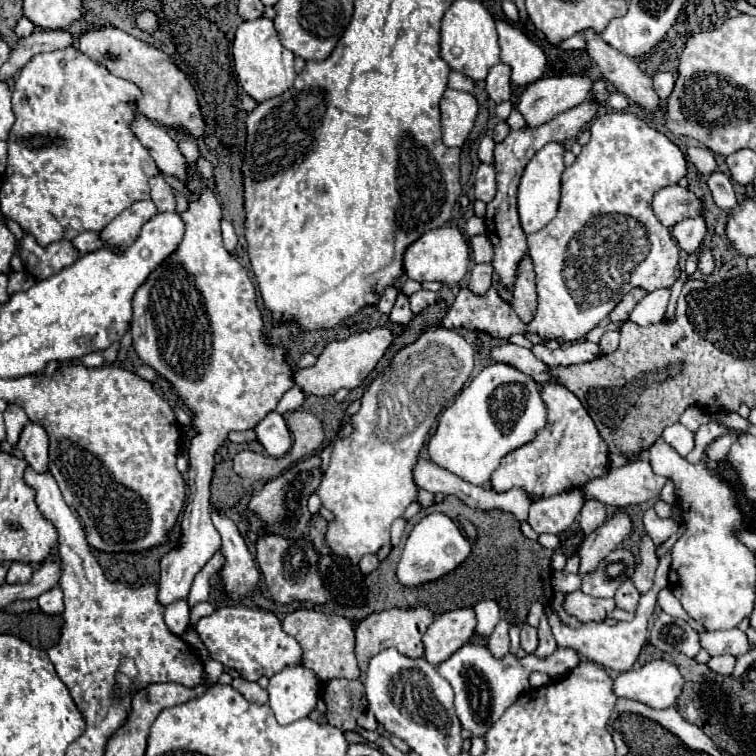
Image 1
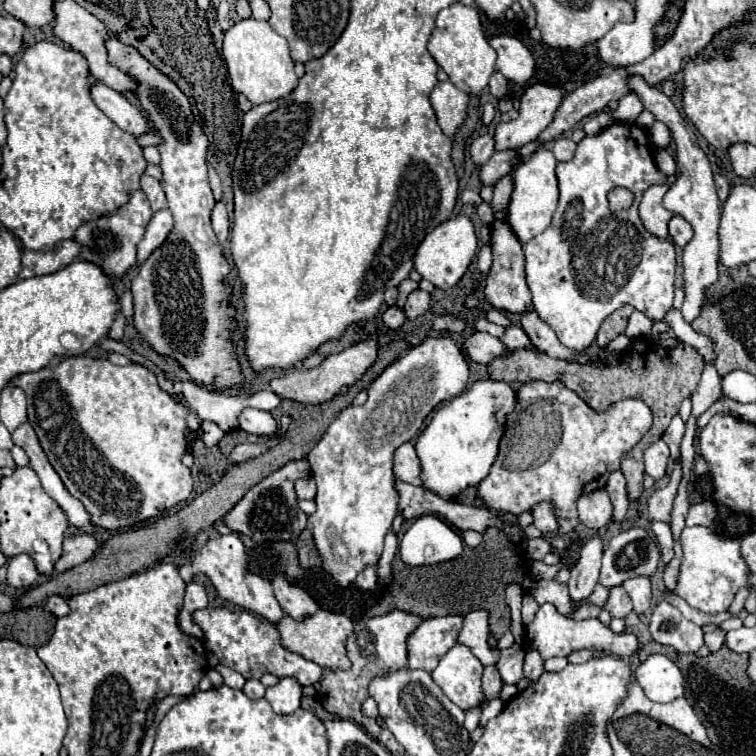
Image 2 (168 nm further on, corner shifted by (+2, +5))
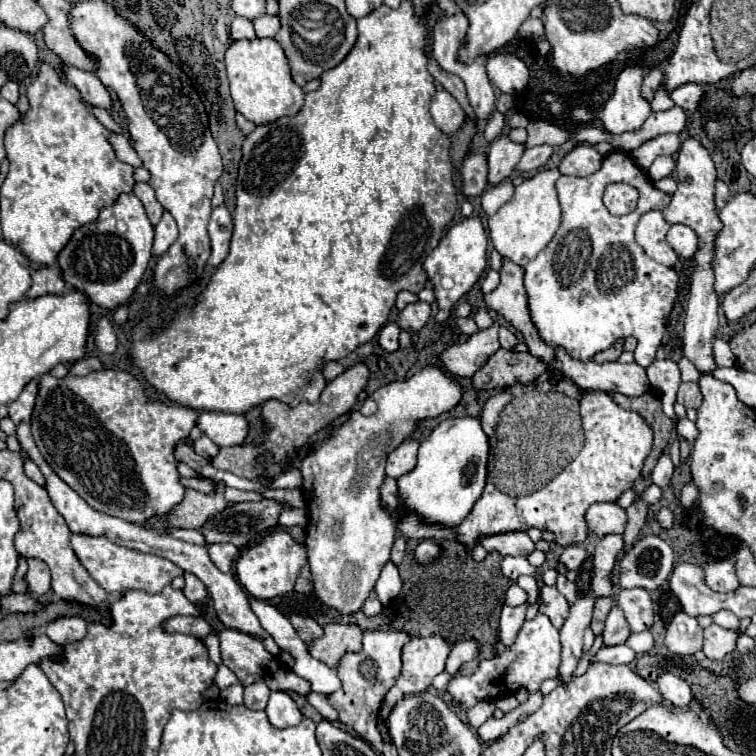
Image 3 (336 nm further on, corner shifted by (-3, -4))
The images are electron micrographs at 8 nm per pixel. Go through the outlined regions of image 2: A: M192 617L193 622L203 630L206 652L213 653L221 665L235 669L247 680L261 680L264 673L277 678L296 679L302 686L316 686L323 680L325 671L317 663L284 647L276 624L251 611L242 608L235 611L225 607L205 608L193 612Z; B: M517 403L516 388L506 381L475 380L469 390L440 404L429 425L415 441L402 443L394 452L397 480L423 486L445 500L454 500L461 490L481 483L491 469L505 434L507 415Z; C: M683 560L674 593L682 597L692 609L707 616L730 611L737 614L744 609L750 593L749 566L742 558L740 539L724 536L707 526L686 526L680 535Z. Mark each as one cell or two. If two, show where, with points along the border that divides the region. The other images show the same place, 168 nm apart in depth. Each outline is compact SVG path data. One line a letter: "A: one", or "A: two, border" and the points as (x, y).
A: one
B: two, border (415, 441), (413, 446), (421, 466), (420, 479), (422, 484)
C: two, border (748, 585), (743, 586), (734, 595), (728, 610)

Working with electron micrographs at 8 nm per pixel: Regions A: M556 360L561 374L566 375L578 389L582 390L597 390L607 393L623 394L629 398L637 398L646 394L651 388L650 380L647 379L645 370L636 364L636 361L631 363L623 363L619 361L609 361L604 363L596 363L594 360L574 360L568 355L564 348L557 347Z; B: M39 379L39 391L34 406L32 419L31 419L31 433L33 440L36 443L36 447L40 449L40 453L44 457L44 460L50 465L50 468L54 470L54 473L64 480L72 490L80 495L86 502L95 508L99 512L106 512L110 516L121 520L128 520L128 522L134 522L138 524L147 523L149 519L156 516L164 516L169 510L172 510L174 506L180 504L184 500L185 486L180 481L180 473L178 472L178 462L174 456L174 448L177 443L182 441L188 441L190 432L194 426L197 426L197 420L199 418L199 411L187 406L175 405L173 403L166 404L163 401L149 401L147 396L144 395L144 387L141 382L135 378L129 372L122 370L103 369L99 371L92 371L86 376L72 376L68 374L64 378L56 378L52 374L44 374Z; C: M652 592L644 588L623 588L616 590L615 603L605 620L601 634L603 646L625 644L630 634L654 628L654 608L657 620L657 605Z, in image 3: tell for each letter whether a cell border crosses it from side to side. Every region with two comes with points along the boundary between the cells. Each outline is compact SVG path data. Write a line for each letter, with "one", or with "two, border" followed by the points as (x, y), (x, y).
A: one
B: one
C: two, border (614, 604), (621, 611), (630, 633)

